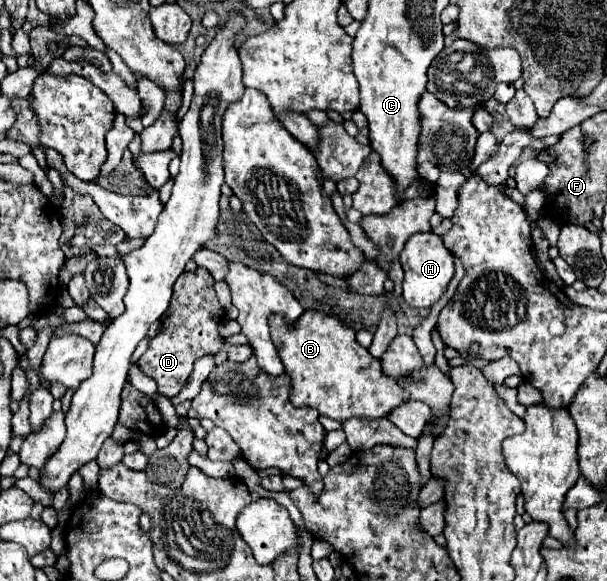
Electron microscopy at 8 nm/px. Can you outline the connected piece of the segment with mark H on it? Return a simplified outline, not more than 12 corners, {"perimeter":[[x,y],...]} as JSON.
{"perimeter":[[432,232],[400,254],[406,304],[430,310],[446,294],[454,260]]}

